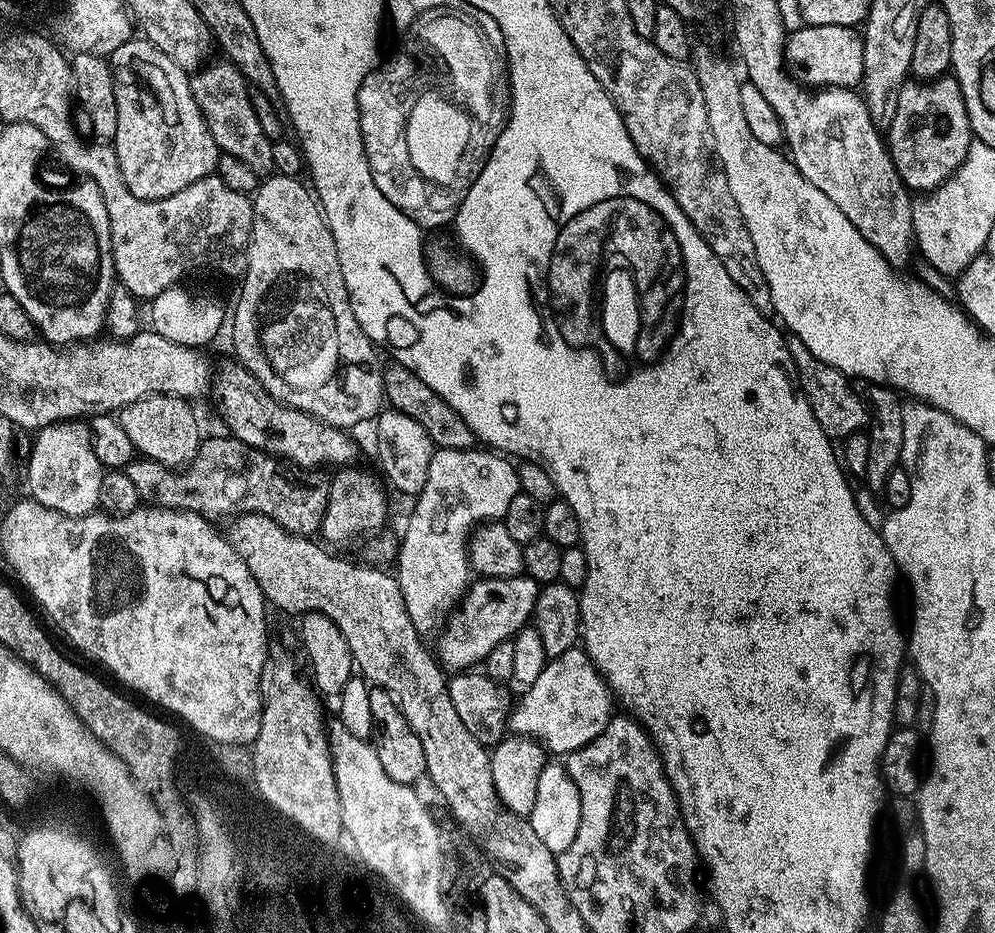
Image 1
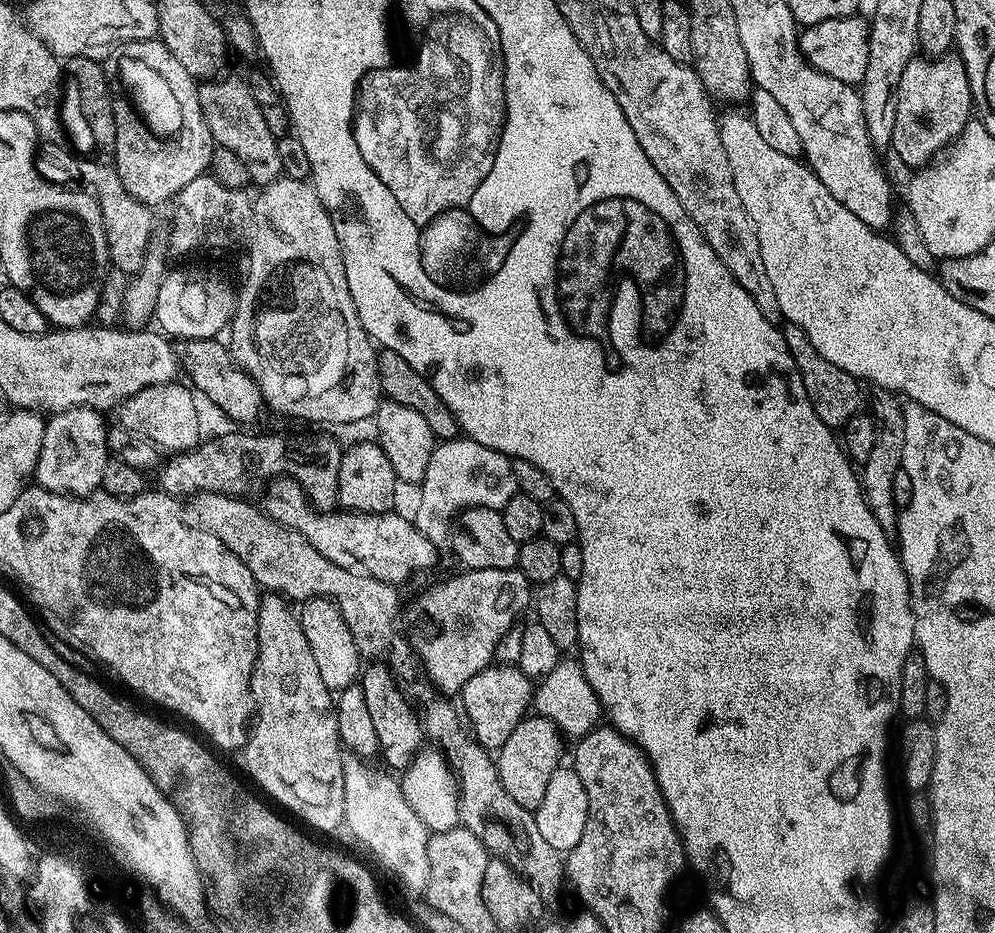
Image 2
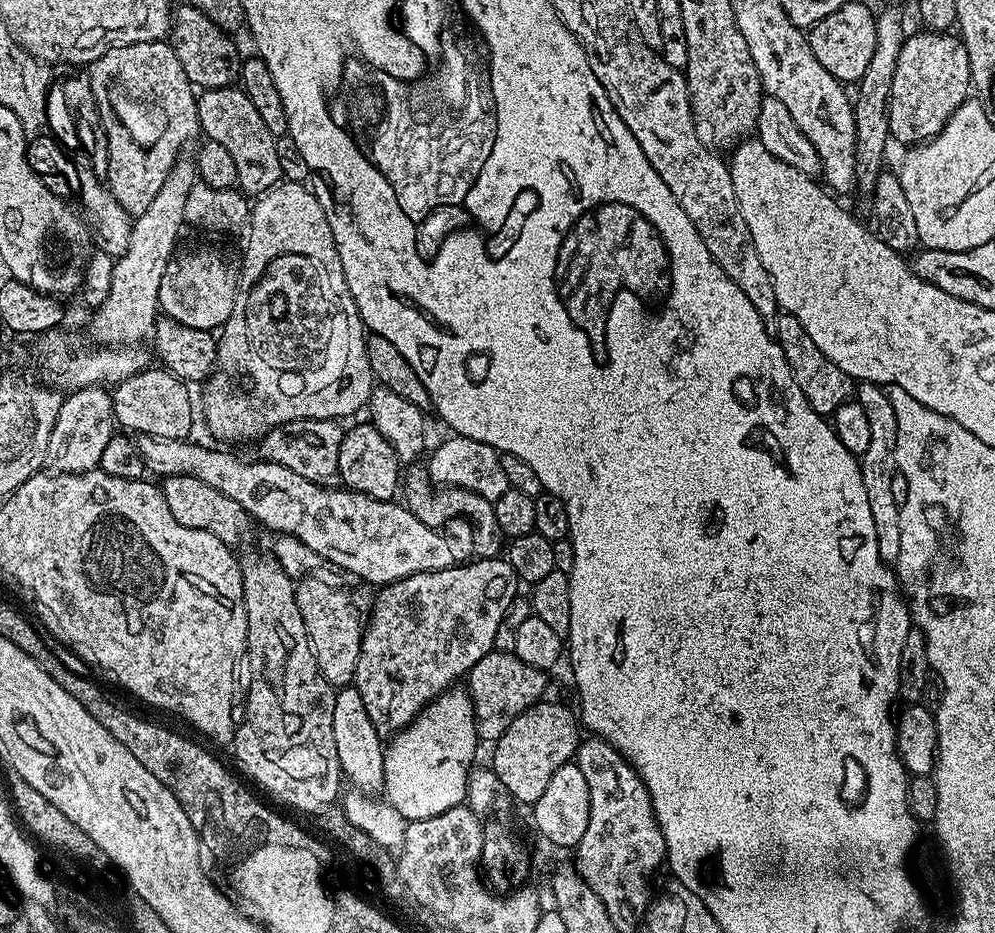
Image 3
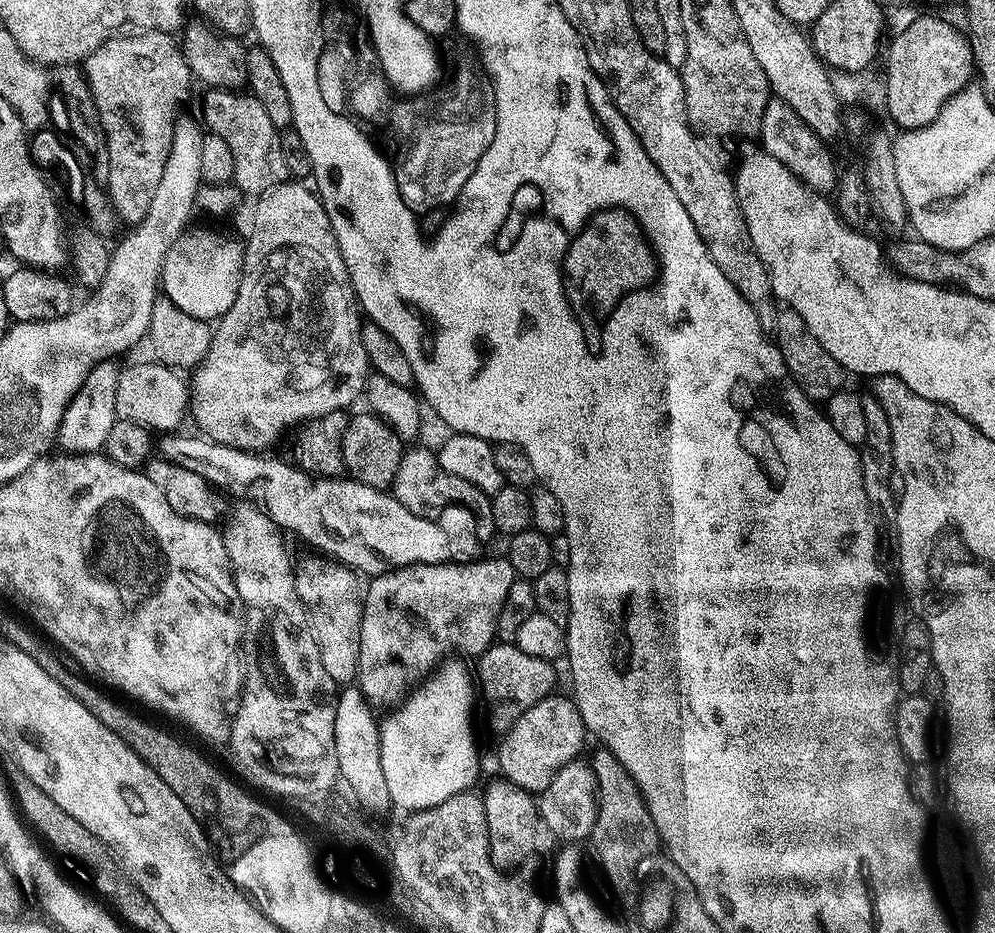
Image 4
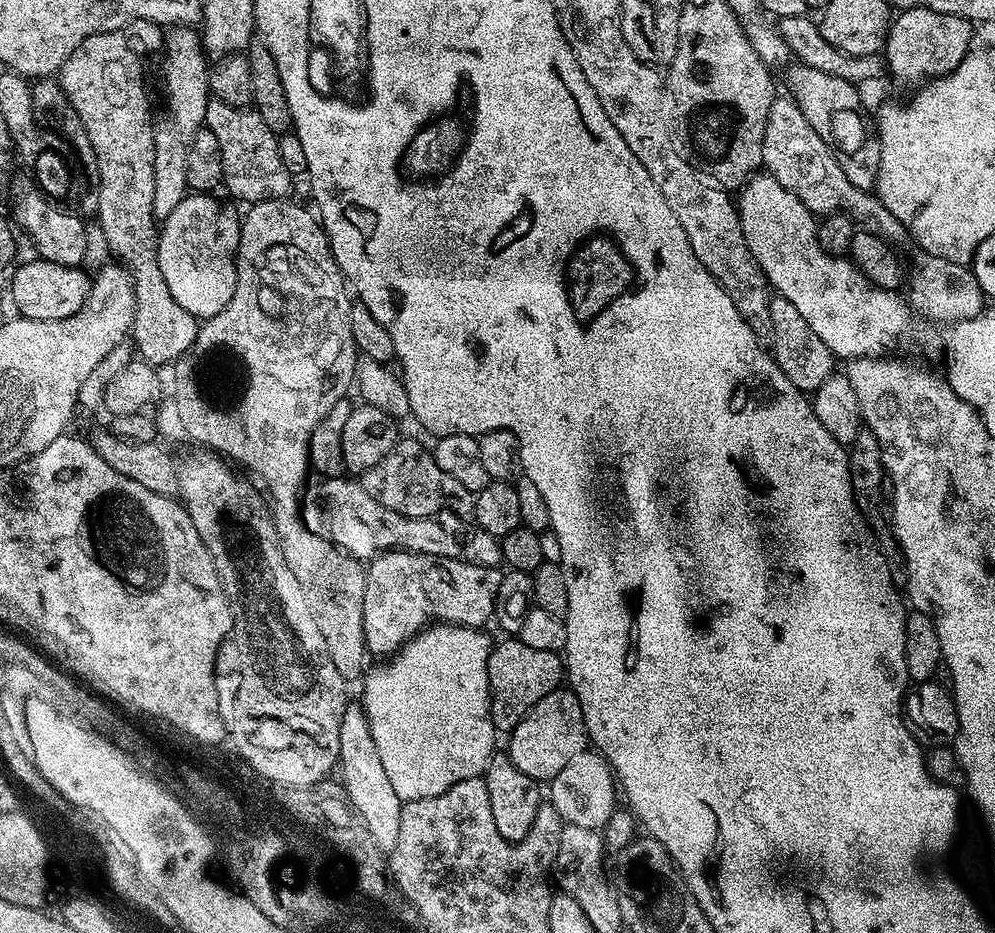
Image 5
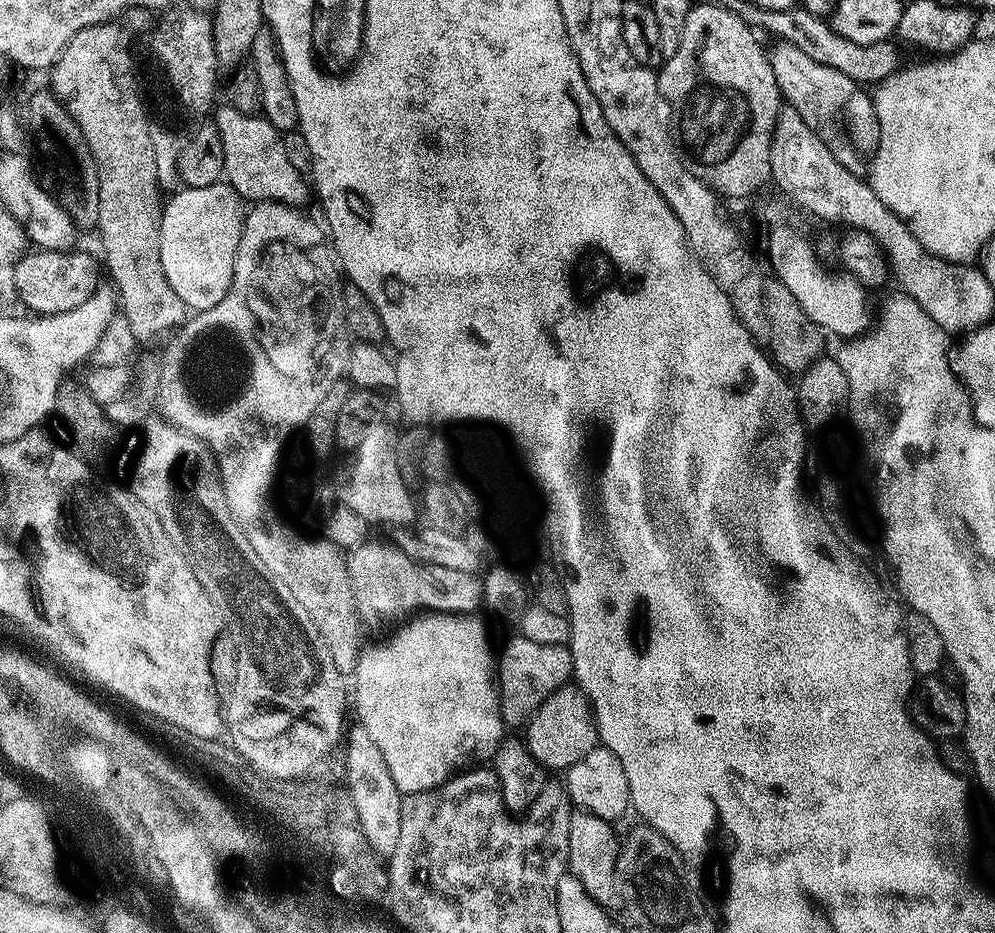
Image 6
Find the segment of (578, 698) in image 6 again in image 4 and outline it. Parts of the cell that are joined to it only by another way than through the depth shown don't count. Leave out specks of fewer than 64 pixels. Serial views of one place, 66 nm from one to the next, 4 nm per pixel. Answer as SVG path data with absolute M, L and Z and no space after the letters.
M571 695L547 696L542 702L530 706L510 730L503 733L500 744L500 768L503 777L527 789L528 792L539 794L554 782L554 774L562 770L572 760L581 755L584 748L586 729L582 722L582 714L578 710L575 699Z

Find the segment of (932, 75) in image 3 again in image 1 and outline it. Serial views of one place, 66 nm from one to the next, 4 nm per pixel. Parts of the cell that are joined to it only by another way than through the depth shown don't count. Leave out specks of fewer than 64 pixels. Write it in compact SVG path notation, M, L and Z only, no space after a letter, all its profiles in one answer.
M951 75L927 82L908 82L901 89L893 124L886 131L886 147L905 188L916 194L935 192L962 166L973 142L968 111Z

